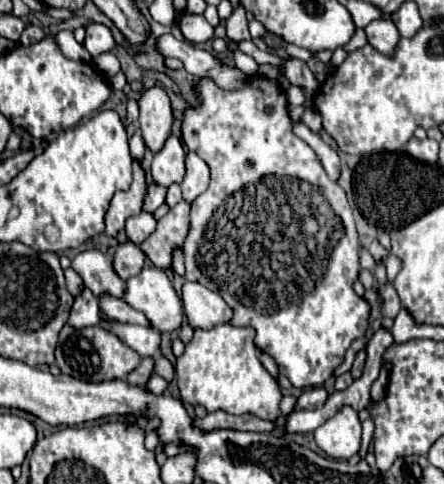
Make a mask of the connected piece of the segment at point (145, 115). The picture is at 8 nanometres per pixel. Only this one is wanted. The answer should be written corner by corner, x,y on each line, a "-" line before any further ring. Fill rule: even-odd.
153,87
143,91
141,101
139,101
139,123
141,123
141,133
147,149
153,153
163,149
163,143
171,135
171,103
167,93
161,87

